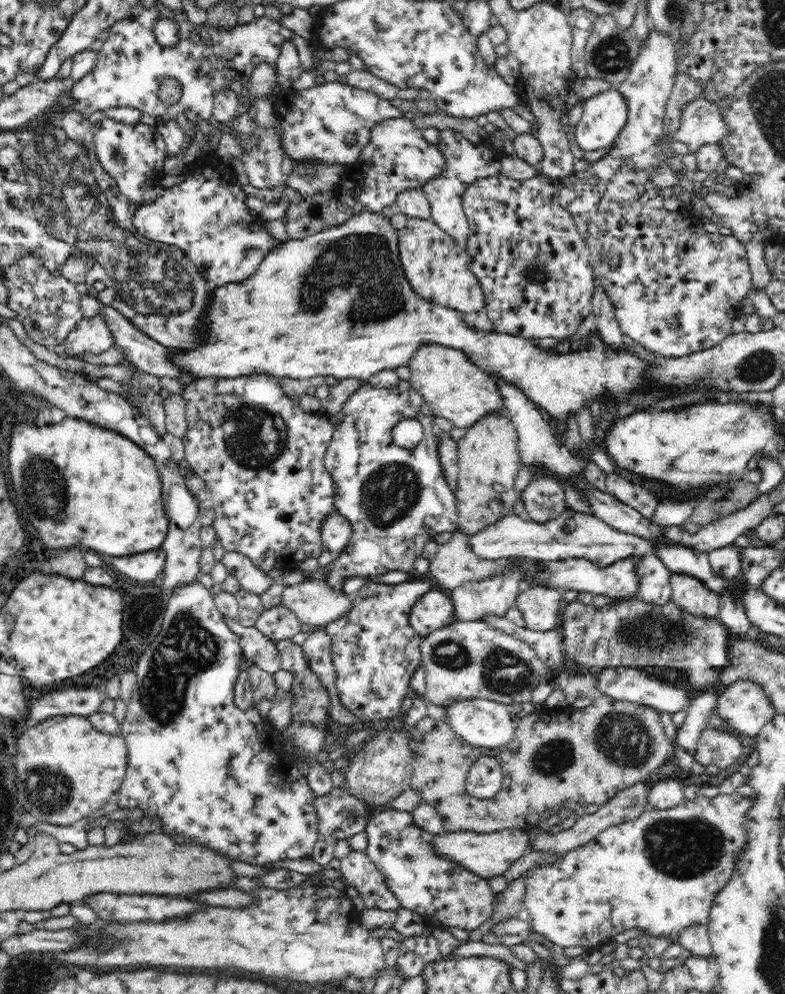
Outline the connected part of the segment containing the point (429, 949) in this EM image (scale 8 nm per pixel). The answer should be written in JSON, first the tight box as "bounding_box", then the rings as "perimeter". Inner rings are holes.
{"bounding_box":[397,933,441,978],"perimeter":[[[431,933],[414,937],[406,936],[399,942],[397,965],[408,978],[416,976],[422,968],[441,958],[438,940]]]}

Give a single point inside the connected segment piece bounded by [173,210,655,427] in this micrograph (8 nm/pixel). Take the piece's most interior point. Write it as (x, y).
(293, 318)

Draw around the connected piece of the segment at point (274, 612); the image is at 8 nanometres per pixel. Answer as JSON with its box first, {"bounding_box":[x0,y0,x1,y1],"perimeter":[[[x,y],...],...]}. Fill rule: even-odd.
{"bounding_box":[255,604,307,642],"perimeter":[[[280,604],[265,610],[257,620],[255,628],[271,641],[277,642],[291,639],[295,634],[307,629],[307,626],[292,610]]]}

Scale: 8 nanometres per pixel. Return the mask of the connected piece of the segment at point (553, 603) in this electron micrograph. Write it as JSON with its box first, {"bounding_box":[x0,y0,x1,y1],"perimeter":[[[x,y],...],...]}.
{"bounding_box":[515,584,565,631],"perimeter":[[[544,584],[523,586],[515,607],[522,613],[526,626],[537,631],[560,626],[560,618],[565,611],[562,590]]]}

